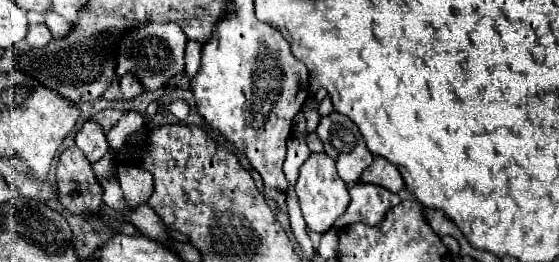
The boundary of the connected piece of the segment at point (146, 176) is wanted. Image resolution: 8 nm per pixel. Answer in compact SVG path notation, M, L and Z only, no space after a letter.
M135 164L118 167L118 183L124 191L124 201L130 207L144 205L148 201L148 195L152 195L152 175Z

